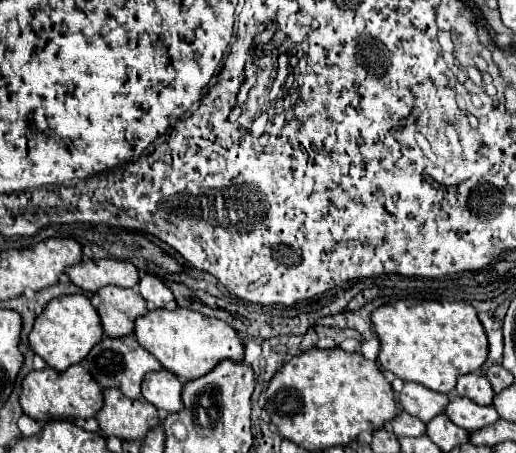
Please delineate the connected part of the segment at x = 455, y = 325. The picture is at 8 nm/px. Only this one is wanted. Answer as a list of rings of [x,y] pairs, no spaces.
[[[401,298],[388,303],[372,313],[372,323],[376,327],[378,339],[382,343],[378,361],[386,371],[392,371],[402,381],[420,383],[432,391],[450,393],[456,387],[456,379],[466,373],[476,373],[488,359],[488,337],[486,329],[478,319],[478,313],[472,305],[464,301],[426,301]]]

